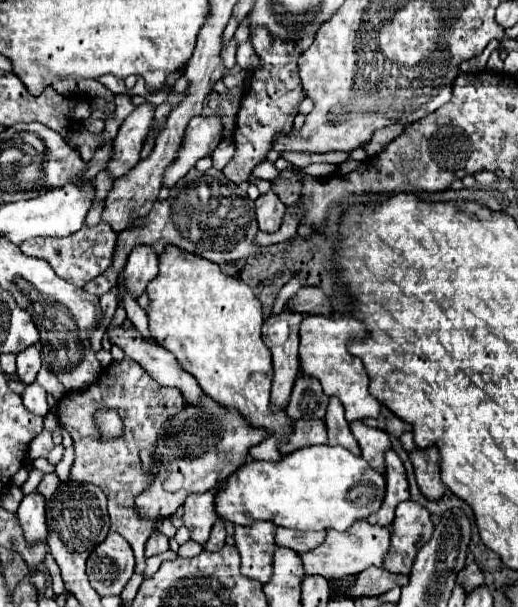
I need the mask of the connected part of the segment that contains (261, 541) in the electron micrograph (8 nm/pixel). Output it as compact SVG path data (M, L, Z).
M253 522L249 526L235 526L235 546L241 554L241 574L247 578L267 582L271 576L271 558L273 558L273 522Z

